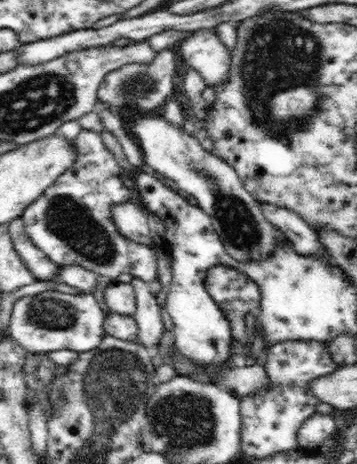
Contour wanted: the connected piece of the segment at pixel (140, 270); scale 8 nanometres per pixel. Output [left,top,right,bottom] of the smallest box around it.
[21,129,157,282]

